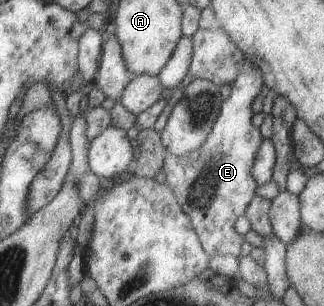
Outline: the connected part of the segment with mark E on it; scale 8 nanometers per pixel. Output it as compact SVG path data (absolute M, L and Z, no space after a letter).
M244 55L238 76L229 85L221 112L207 142L194 153L178 157L168 153L164 171L166 184L174 191L182 209L189 215L206 253L211 257L230 254L237 257L243 237L233 229L237 217L255 196L255 181L251 177L253 157L262 144L260 131L251 125L251 103L264 84L263 73Z

